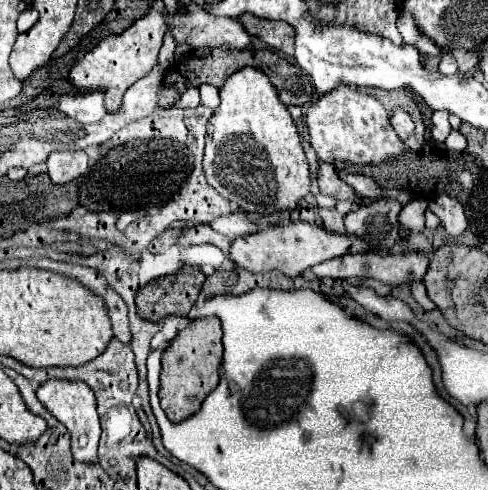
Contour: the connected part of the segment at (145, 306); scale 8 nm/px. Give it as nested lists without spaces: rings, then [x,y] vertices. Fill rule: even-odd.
[[[180,270],[178,274],[158,278],[138,290],[136,308],[138,308],[140,316],[144,316],[144,320],[152,320],[152,322],[160,322],[168,316],[188,316],[190,308],[194,306],[194,302],[200,294],[204,280],[206,280],[206,276],[200,270]]]

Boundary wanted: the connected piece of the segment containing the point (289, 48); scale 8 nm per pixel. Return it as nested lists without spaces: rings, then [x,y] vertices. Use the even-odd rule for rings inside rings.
[[[242,14],[238,16],[238,20],[244,24],[250,36],[256,36],[262,42],[278,48],[286,56],[294,54],[296,30],[292,30],[290,24],[284,24],[282,20],[260,20],[258,16],[250,16],[250,14]]]

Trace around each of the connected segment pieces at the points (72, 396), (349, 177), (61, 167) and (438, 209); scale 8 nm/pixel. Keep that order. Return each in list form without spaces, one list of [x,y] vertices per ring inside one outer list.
[[[48,380],[44,386],[40,386],[36,390],[36,396],[44,404],[44,408],[68,428],[70,438],[72,438],[74,460],[84,462],[84,464],[96,464],[98,462],[96,448],[98,448],[98,440],[100,440],[100,422],[98,422],[98,414],[96,414],[94,392],[84,382]]]
[[[338,172],[338,178],[344,180],[348,186],[356,190],[358,196],[362,198],[372,198],[372,200],[398,200],[400,204],[408,204],[412,196],[402,190],[382,190],[372,178],[362,176],[362,174],[348,174],[348,172]]]
[[[56,150],[48,156],[46,164],[50,180],[54,184],[66,184],[86,172],[88,156],[84,150],[68,150],[68,152]]]
[[[446,194],[438,196],[436,200],[432,200],[428,204],[428,208],[440,218],[442,226],[446,228],[446,232],[452,236],[452,238],[458,238],[464,234],[466,230],[466,216],[464,216],[464,210],[462,210],[462,204]]]

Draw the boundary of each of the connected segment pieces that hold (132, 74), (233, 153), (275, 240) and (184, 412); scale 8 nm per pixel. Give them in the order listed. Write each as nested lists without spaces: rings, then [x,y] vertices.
[[[150,10],[146,16],[136,20],[122,34],[102,38],[90,52],[86,52],[86,56],[72,66],[69,74],[70,82],[77,88],[102,90],[106,94],[108,112],[118,110],[126,88],[132,86],[142,76],[146,76],[157,64],[158,54],[162,48],[162,36],[166,28],[168,26],[166,26],[166,18],[162,16],[162,12]]]
[[[246,66],[224,80],[220,88],[220,106],[214,110],[212,120],[208,120],[202,166],[208,184],[216,188],[220,196],[228,198],[232,204],[246,212],[270,214],[276,210],[296,208],[298,200],[302,200],[310,192],[308,162],[300,146],[298,128],[288,112],[288,106],[280,104],[276,88],[272,88],[268,76],[264,76],[260,68]]]
[[[290,222],[290,224],[278,224],[278,226],[270,226],[266,230],[254,232],[254,234],[234,238],[230,244],[230,260],[236,266],[250,270],[254,274],[278,270],[284,276],[296,278],[306,268],[312,268],[320,262],[346,254],[352,240],[354,240],[352,236],[332,234],[332,232],[326,232],[324,228],[308,224],[308,222]]]
[[[218,318],[192,320],[178,336],[170,342],[162,356],[160,372],[160,406],[168,420],[174,424],[196,414],[204,398],[218,386],[218,366],[222,362],[222,330]]]

